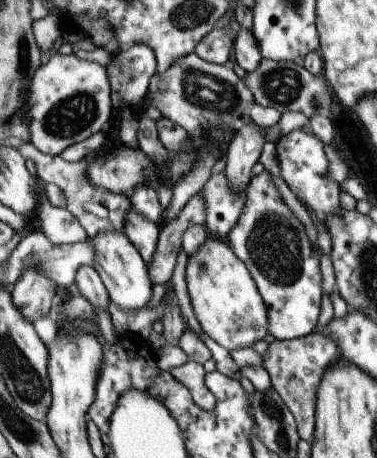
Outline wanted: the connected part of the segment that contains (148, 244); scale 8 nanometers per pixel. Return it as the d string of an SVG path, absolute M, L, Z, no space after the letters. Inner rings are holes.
M134 208L124 214L124 232L125 238L136 248L140 258L147 267L154 256L158 230L155 224L140 216Z

